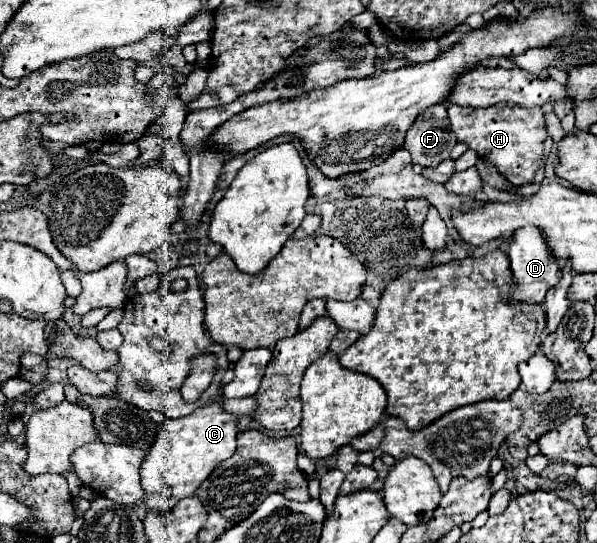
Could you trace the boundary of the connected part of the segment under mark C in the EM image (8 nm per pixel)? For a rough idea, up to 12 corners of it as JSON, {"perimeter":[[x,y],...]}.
{"perimeter":[[222,399],[166,419],[140,467],[168,513],[236,451]]}

